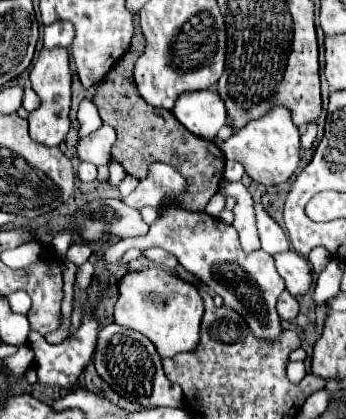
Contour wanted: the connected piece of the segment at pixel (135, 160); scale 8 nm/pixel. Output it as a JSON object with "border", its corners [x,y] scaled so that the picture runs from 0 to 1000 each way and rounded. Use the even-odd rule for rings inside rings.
{"border":[[[396,79],[379,98],[367,131],[355,131],[355,141],[344,141],[332,160],[321,160],[321,169],[298,189],[298,203],[280,212],[269,232],[269,246],[280,251],[298,294],[315,294],[338,313],[338,337],[321,356],[321,370],[361,399],[373,418],[396,427],[419,427],[431,394],[454,384],[506,399],[540,427],[540,451],[523,465],[512,465],[500,484],[540,504],[587,504],[598,480],[633,451],[633,432],[645,427],[650,375],[616,337],[598,337],[540,313],[500,279],[494,265],[436,255],[431,246],[413,241],[384,193],[384,160],[402,131],[413,131],[413,112],[419,93],[408,79]]]}

